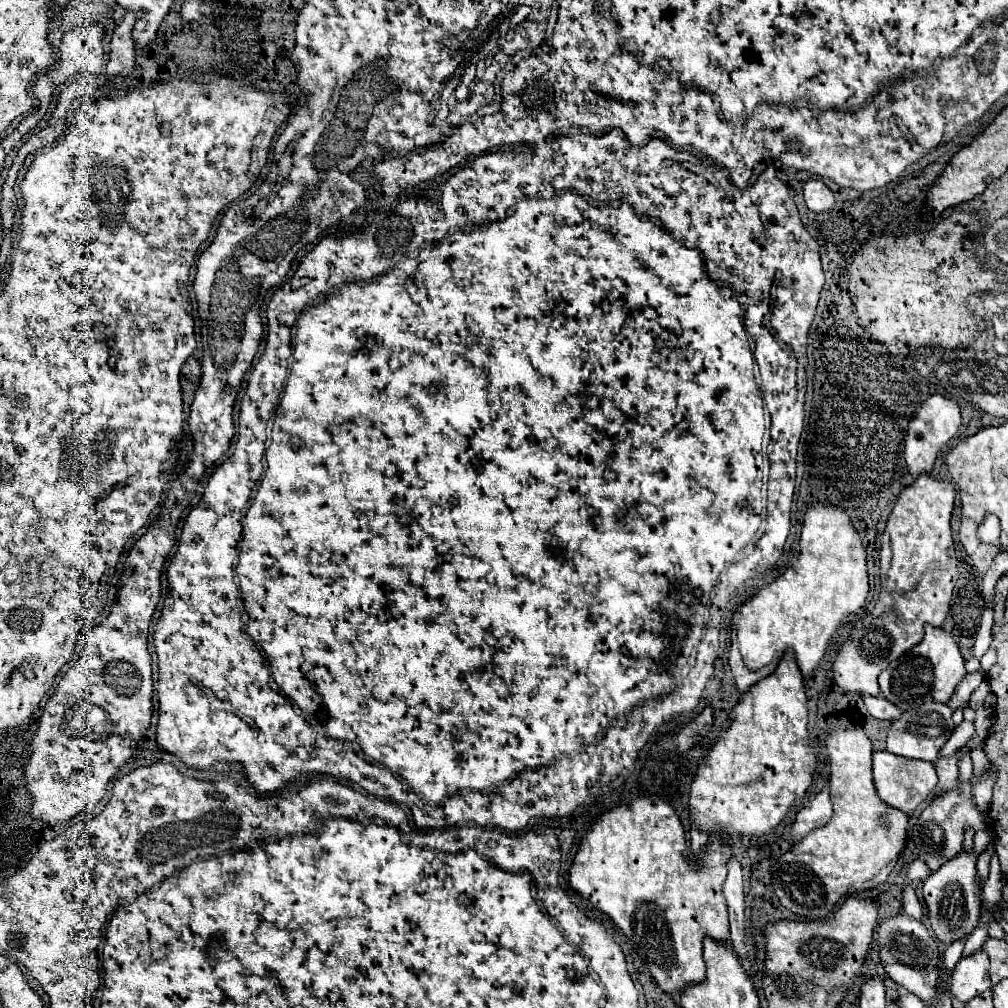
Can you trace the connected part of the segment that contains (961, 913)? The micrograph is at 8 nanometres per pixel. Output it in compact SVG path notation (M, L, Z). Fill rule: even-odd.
M983 830L975 832L973 850L961 850L957 856L953 856L949 862L945 862L937 872L933 872L923 884L923 898L929 908L931 930L945 944L955 938L963 938L963 936L971 934L973 928L979 924L979 918L981 918L981 898L979 896L981 896L981 892L977 886L975 864L977 864L979 854L987 848L989 842L991 842L989 832L983 832Z

